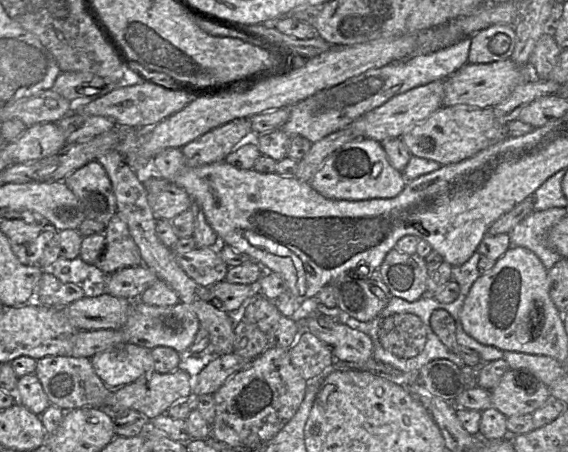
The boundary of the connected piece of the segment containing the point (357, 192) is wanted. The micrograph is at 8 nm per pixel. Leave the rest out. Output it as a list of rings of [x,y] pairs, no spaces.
[[[364,138],[348,142],[330,154],[309,183],[328,199],[359,201],[393,198],[405,188],[407,180],[390,165],[382,143]]]

